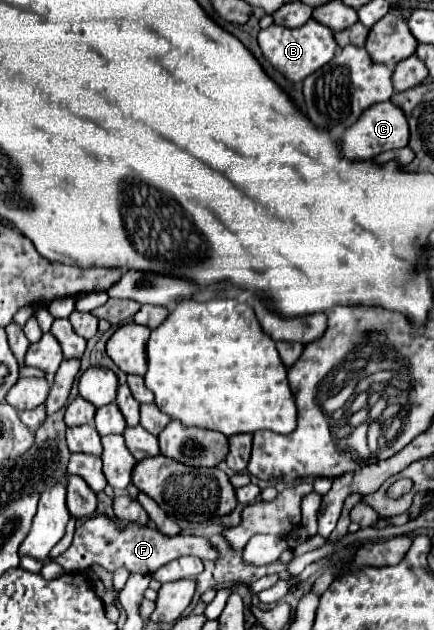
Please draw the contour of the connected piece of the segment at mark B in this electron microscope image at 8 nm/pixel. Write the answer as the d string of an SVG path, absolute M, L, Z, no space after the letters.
M313 18L305 26L293 28L293 30L273 24L265 30L261 30L257 40L259 40L259 48L265 56L265 60L269 60L271 66L275 70L279 70L285 78L289 78L291 82L301 82L309 74L313 74L315 70L325 66L335 56L335 50L337 50L337 42L333 38L333 32Z

